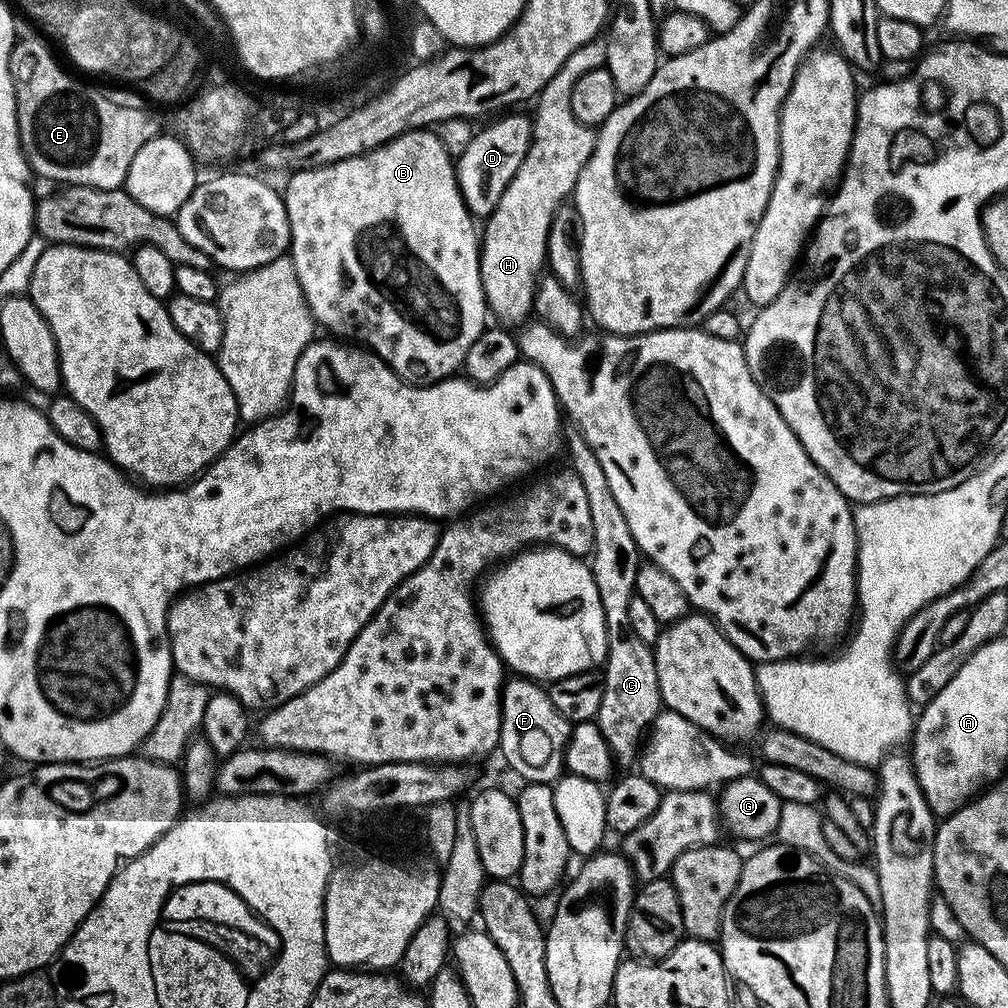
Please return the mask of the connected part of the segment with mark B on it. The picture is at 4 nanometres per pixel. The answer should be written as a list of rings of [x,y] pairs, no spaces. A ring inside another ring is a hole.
[[[432,130],[403,132],[381,148],[373,152],[364,152],[361,156],[351,156],[321,168],[302,168],[291,173],[288,185],[282,188],[286,214],[289,220],[290,259],[294,262],[294,274],[298,274],[298,282],[302,286],[302,294],[306,298],[312,318],[325,333],[348,342],[355,342],[376,353],[380,359],[392,367],[392,371],[401,380],[407,380],[417,386],[436,384],[439,380],[447,380],[461,371],[466,350],[474,346],[474,338],[482,334],[486,327],[486,305],[484,303],[484,287],[480,277],[480,242],[478,224],[469,212],[460,193],[456,181],[456,169],[453,157],[448,157],[444,144]]]

